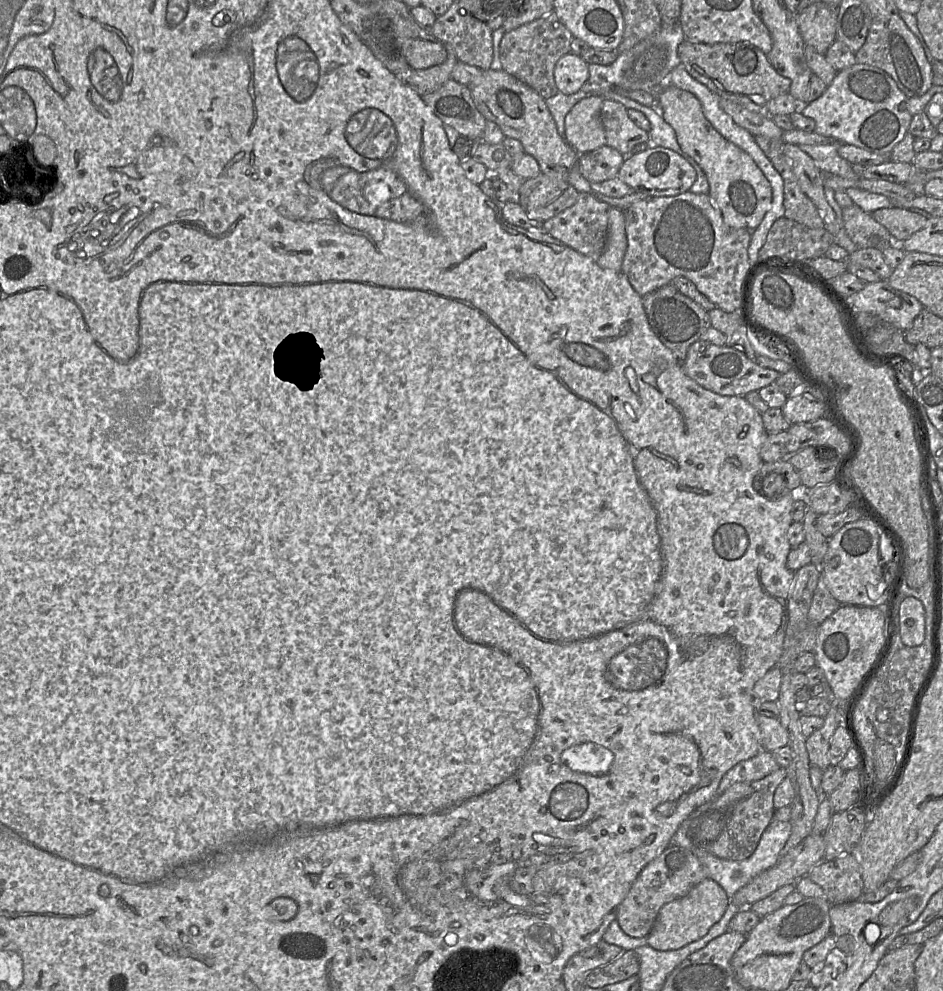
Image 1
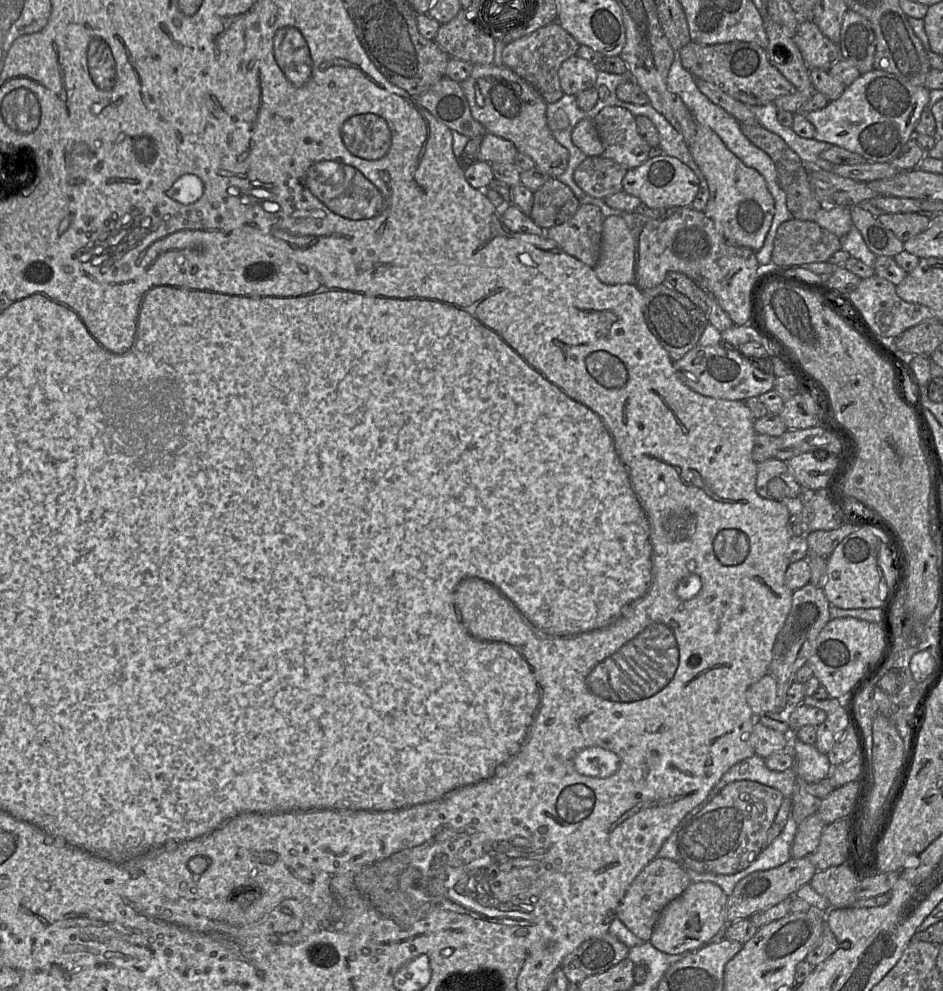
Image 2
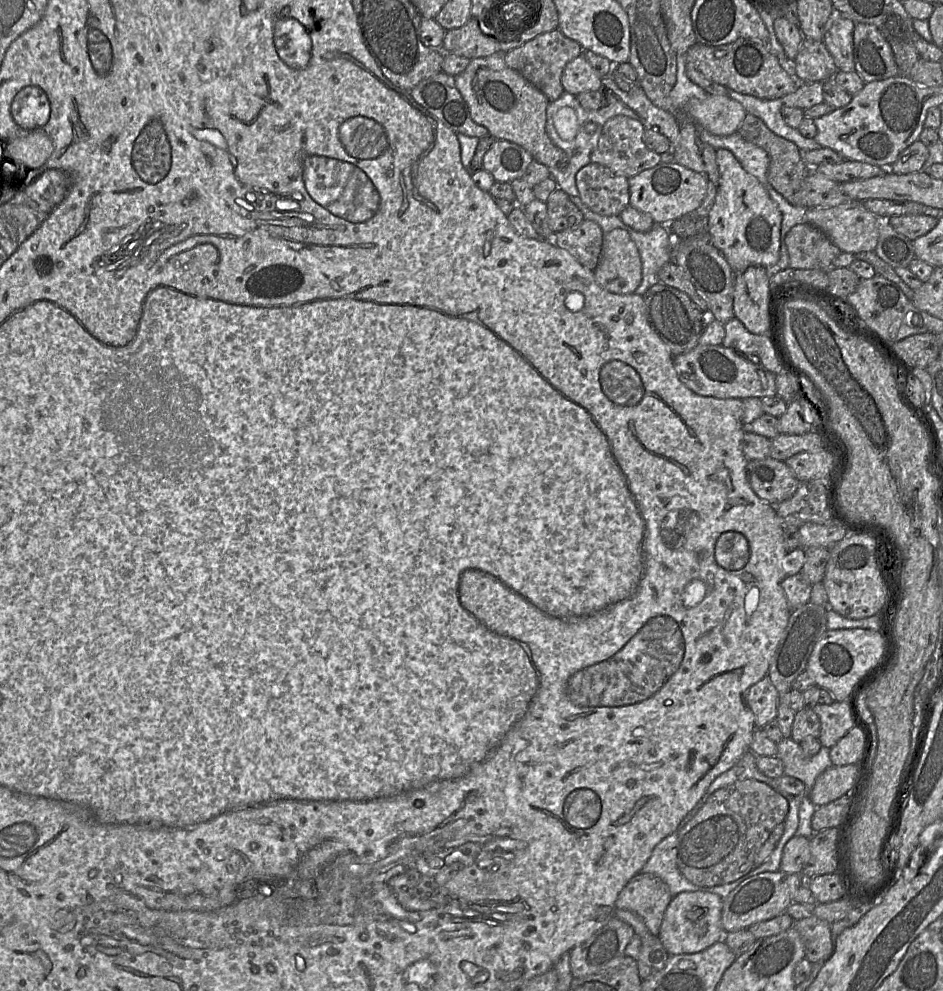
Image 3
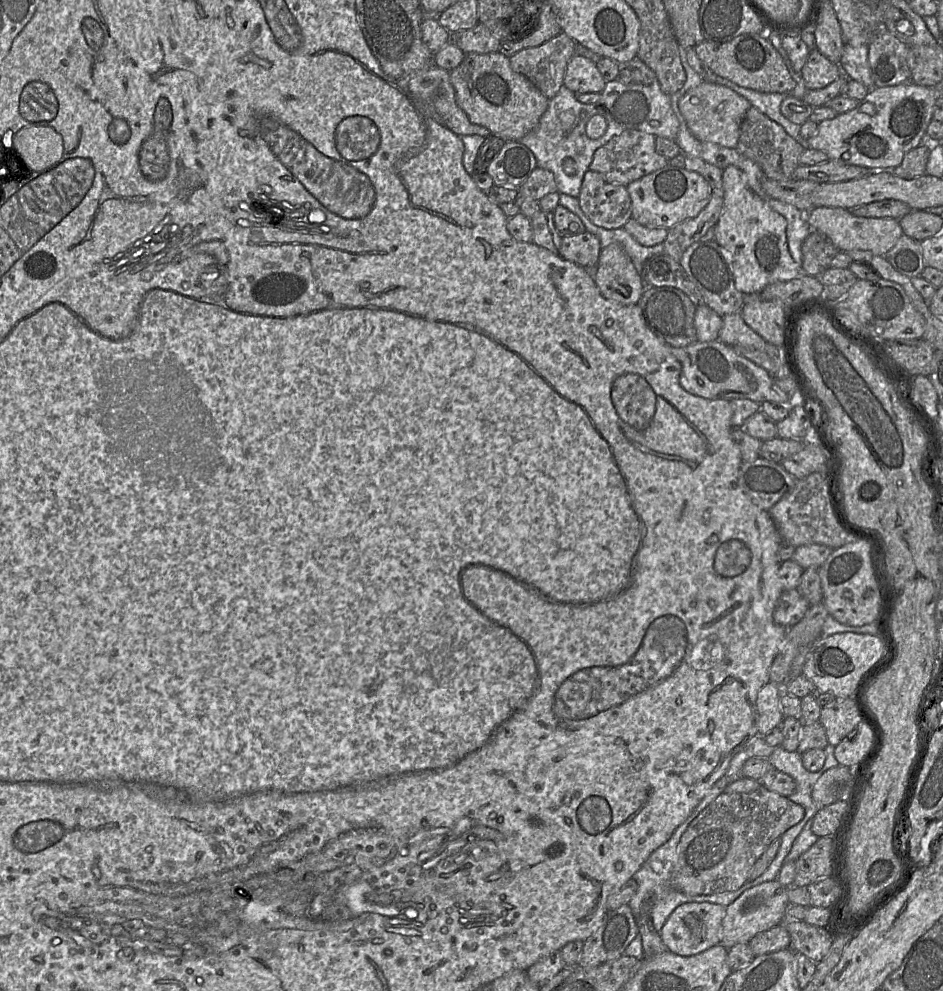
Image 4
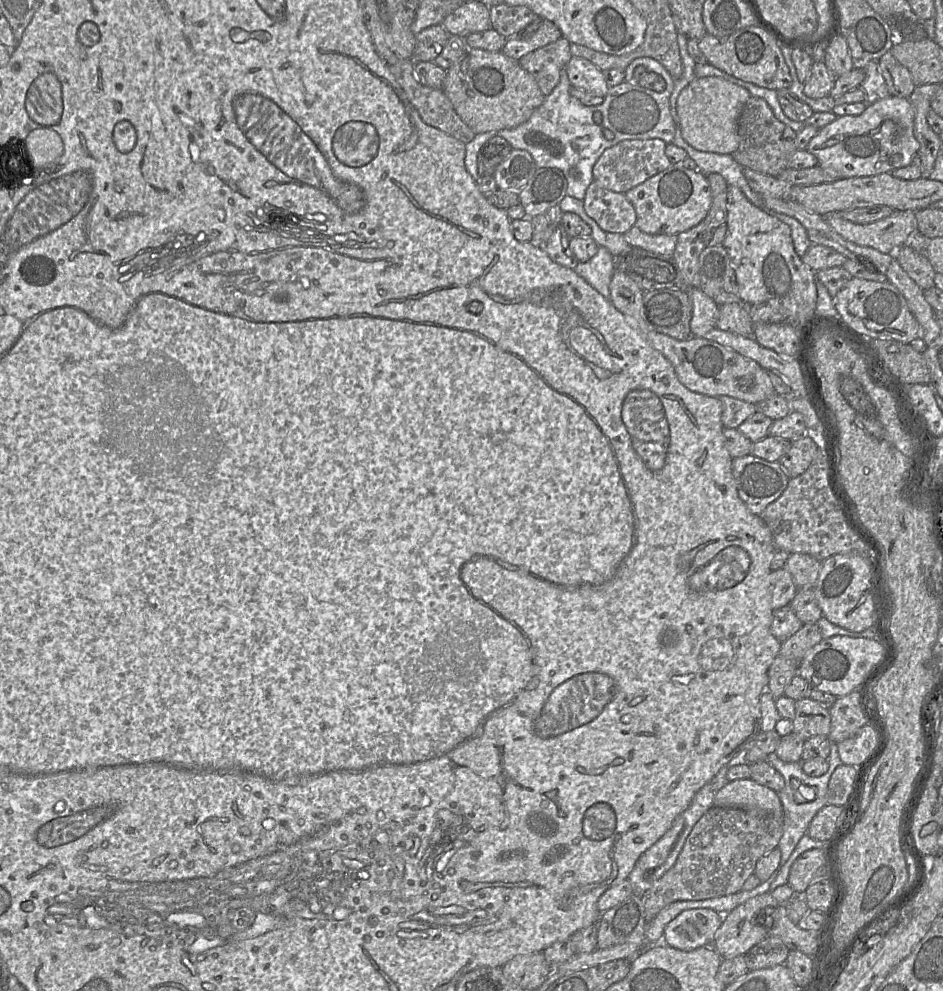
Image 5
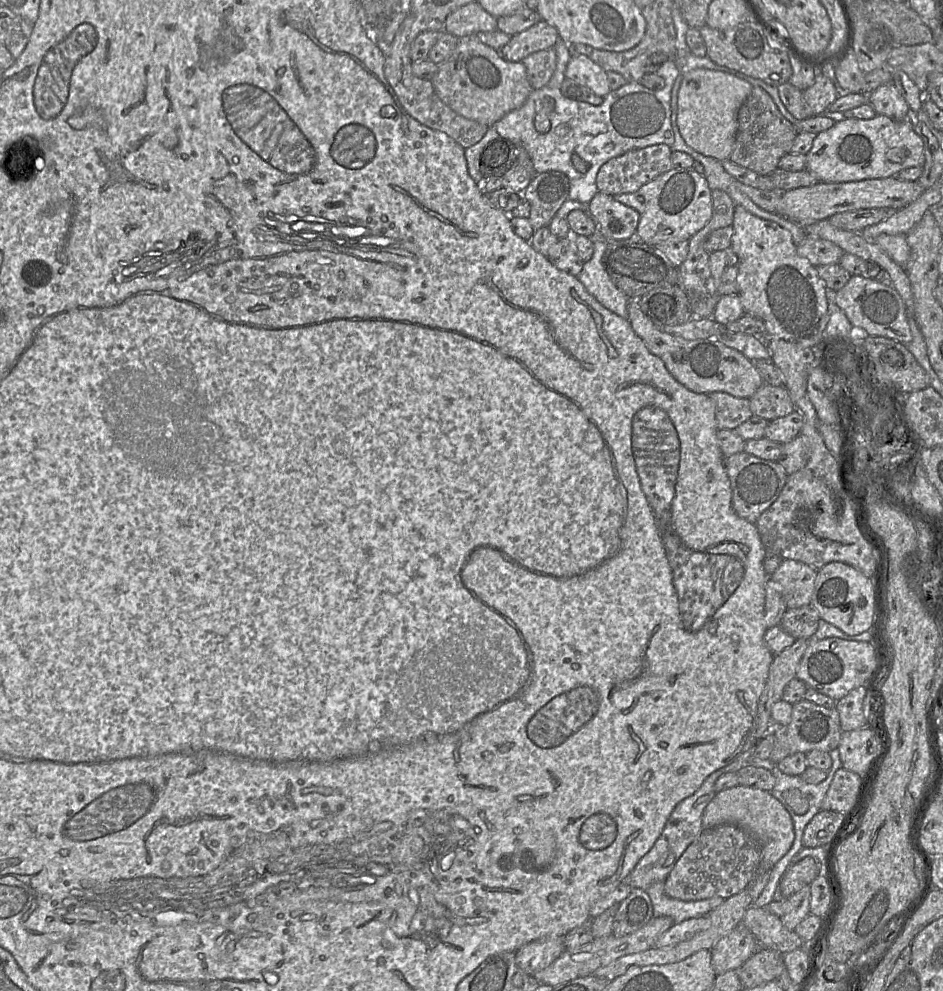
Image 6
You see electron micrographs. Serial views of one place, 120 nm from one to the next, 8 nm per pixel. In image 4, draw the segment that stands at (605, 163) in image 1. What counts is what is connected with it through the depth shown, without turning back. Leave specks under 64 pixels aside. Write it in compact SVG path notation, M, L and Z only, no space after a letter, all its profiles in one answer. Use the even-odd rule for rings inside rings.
M590 169L584 174L578 199L582 211L599 227L618 229L632 218L627 186L612 184Z

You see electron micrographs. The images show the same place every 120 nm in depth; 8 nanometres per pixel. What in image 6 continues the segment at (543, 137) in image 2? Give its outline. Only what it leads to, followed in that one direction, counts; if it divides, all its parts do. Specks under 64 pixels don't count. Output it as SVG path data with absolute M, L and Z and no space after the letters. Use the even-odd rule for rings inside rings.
M476 36L460 38L452 55L437 65L439 66L438 72L431 82L442 102L461 116L489 127L492 127L509 112L521 107L533 90L522 62L510 62L504 59L499 50L483 44Z

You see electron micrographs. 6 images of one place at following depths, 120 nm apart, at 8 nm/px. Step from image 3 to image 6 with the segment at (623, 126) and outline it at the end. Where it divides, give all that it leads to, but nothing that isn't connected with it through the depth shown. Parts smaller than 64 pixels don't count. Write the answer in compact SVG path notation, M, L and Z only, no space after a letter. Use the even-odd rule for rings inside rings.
M655 144L608 160L597 173L598 190L611 196L637 191L674 168L671 153L670 146Z

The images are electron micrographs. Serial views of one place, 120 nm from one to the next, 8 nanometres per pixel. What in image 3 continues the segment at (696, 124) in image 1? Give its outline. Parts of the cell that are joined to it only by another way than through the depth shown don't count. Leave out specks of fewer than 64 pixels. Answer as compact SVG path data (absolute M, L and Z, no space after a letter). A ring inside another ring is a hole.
M716 150L719 181L713 207L708 216L708 235L734 274L750 266L771 267L780 258L782 214L759 180L743 169L733 153Z

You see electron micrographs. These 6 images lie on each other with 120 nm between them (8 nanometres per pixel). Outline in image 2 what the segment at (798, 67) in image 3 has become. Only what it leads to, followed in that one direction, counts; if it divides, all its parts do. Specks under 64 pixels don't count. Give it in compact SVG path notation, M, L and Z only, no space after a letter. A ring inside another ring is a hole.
M800 19L793 40L809 69L828 71L841 58L839 44L824 36L811 19Z

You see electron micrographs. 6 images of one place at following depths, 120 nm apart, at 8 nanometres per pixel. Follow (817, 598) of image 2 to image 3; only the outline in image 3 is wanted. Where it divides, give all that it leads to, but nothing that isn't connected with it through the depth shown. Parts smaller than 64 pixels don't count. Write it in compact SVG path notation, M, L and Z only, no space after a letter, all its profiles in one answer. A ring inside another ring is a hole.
M811 601L792 610L777 651L771 659L768 677L778 691L778 713L776 720L779 723L784 738L792 736L792 726L796 714L789 705L789 694L793 689L792 684L807 669L809 657L816 643L828 630L827 610L828 606L814 604Z

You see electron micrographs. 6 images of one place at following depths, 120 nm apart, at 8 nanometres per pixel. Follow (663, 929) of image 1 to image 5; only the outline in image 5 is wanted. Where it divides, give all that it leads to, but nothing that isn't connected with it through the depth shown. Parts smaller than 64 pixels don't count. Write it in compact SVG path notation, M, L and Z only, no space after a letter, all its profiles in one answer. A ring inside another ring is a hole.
M709 908L684 910L664 929L662 943L682 951L712 945L723 915Z

